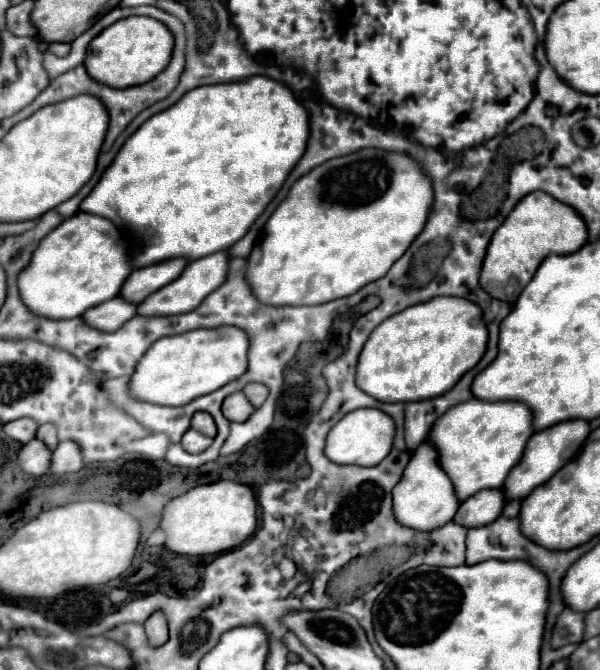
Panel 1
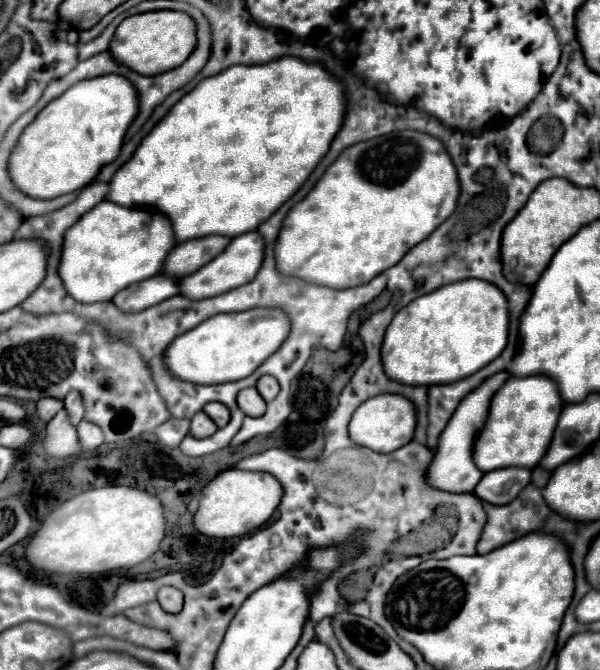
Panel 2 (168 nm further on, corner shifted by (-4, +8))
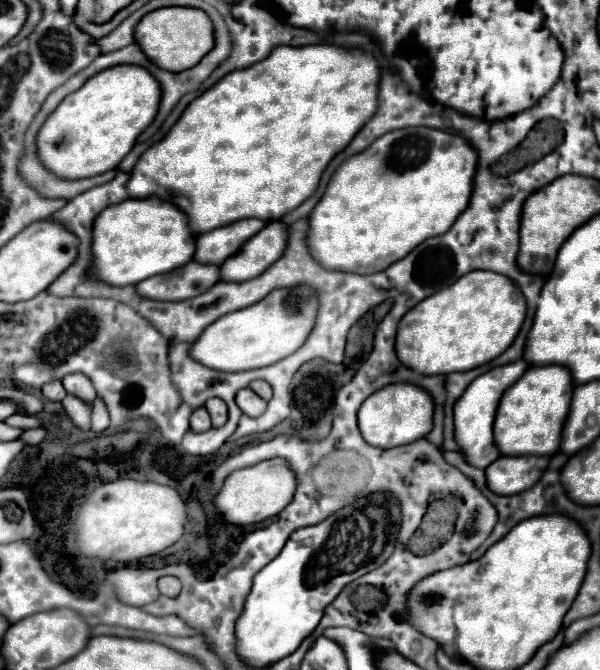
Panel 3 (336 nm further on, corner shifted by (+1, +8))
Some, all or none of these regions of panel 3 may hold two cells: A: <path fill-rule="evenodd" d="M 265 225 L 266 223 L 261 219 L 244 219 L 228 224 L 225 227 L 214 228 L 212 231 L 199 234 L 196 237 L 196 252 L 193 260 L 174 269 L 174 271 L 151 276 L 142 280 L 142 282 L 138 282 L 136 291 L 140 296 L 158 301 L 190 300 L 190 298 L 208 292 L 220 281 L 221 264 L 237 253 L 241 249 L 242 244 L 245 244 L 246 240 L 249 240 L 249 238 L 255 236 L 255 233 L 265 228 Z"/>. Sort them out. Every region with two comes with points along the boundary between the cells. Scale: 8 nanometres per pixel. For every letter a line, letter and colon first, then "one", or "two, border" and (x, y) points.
A: two, border (194, 260), (207, 263), (220, 265)

